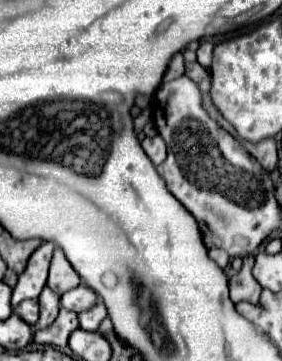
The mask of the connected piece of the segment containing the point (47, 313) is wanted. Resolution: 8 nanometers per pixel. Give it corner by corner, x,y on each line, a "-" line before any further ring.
49,286
43,288
43,292
41,292
41,296
39,296
41,316
39,316
39,322
35,324
35,328
47,328
47,326
57,318
59,300
61,300
61,296
59,296
55,290
51,290

